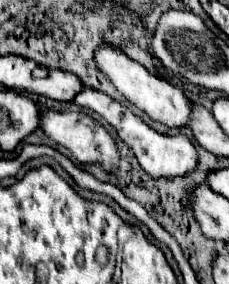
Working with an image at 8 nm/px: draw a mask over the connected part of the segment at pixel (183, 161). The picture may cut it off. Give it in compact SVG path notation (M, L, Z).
M82 88L80 94L76 94L74 104L98 112L108 124L112 124L112 126L118 130L120 138L122 138L122 140L132 148L132 152L136 154L140 166L142 166L152 178L160 178L160 176L174 178L174 176L182 176L182 174L188 174L188 172L194 170L194 166L196 166L196 162L198 162L198 154L196 154L196 148L192 146L192 142L190 142L186 136L180 136L180 134L168 136L168 134L156 132L156 130L150 128L146 122L142 122L134 112L130 112L128 108L124 108L120 102L116 102L116 100L110 98L108 94L98 92L98 90L94 90L94 88Z

